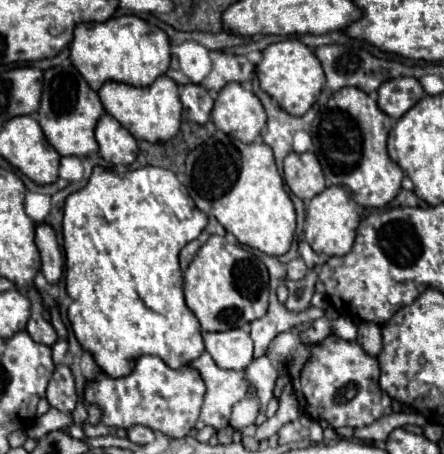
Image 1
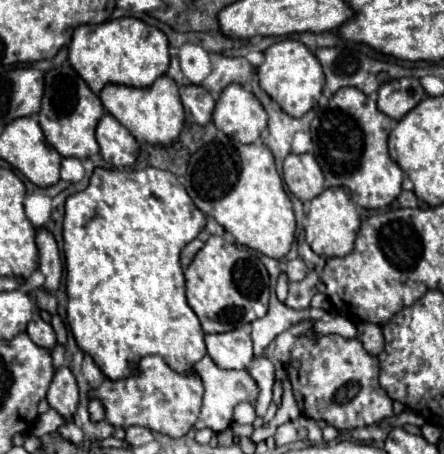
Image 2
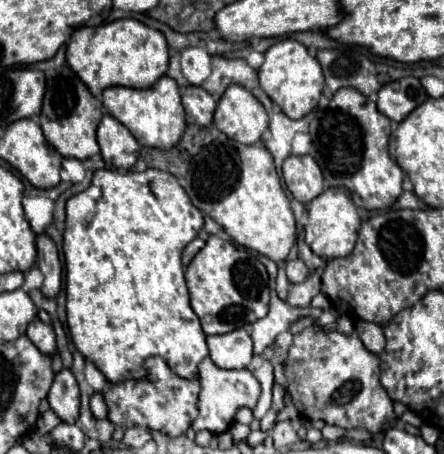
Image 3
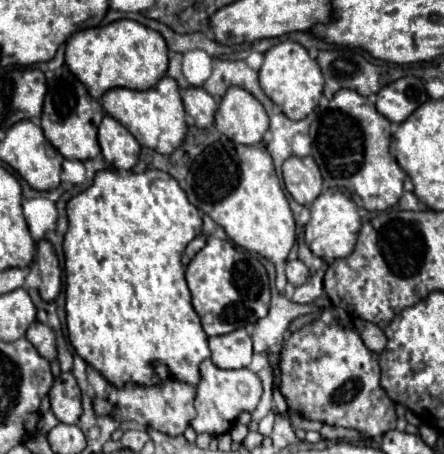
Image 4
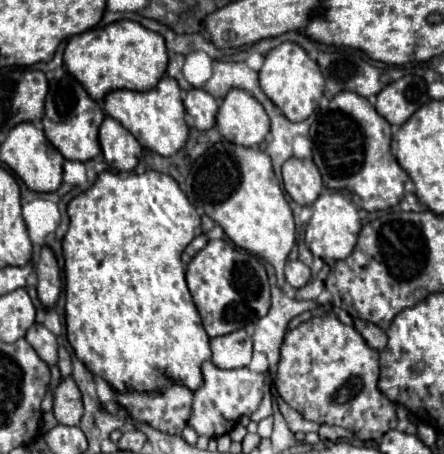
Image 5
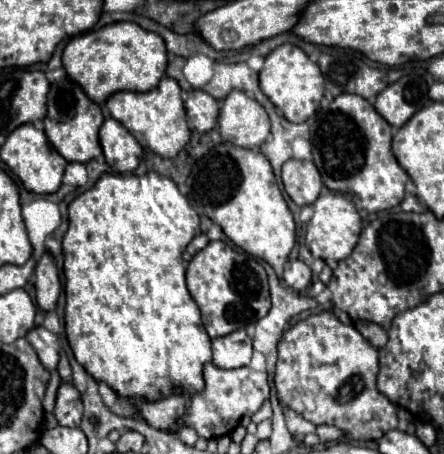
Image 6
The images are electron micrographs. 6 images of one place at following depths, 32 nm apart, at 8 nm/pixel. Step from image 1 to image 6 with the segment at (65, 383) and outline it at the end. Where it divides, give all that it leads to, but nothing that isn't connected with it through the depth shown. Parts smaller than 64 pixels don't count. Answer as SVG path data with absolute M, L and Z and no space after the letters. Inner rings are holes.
M62 384L60 386L54 416L56 416L60 426L68 426L68 428L78 428L80 426L82 400L80 400L80 392L76 392L76 388L72 384Z

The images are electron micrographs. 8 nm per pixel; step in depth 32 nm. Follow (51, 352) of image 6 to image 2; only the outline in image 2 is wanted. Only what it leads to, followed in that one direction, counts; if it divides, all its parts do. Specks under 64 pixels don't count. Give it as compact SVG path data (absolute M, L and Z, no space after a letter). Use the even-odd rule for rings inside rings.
M38 310L34 312L32 316L32 322L28 324L28 330L26 334L30 336L30 340L40 346L40 348L46 348L46 350L52 350L56 346L56 334L52 330L52 326L48 322L42 322Z

